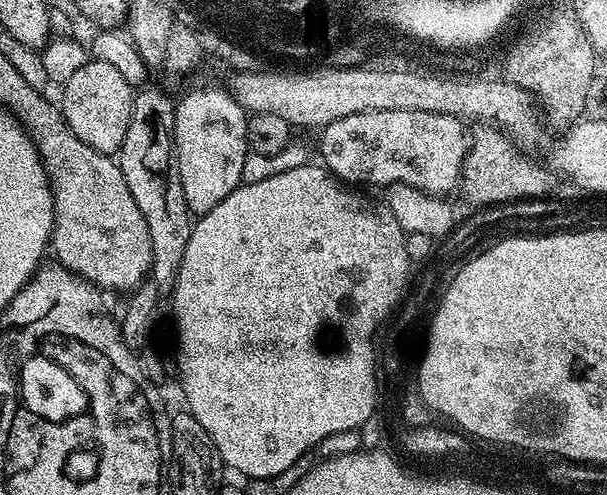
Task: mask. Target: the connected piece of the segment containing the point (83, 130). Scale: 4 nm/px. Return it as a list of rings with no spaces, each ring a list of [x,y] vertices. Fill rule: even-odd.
[[[91,58],[64,84],[64,106],[61,109],[67,124],[93,150],[115,154],[127,139],[127,127],[131,121],[133,85],[121,78],[121,73],[109,62]]]

